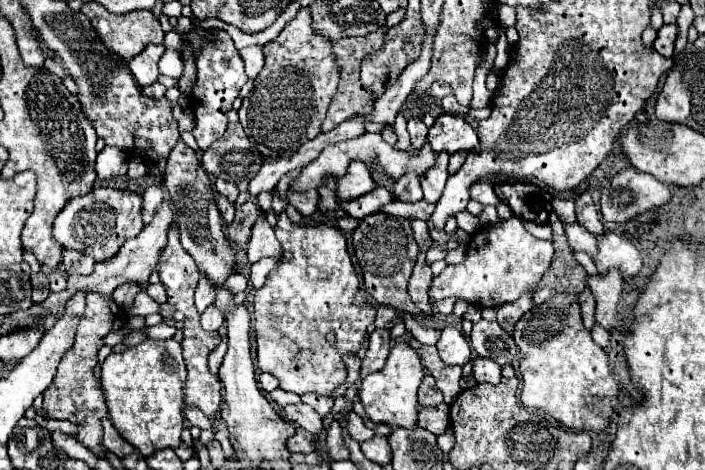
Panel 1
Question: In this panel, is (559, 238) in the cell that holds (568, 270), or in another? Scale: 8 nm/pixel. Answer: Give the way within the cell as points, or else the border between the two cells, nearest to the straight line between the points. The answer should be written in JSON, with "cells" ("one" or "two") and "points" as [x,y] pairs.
{"cells":"one","points":[[565,254]]}

